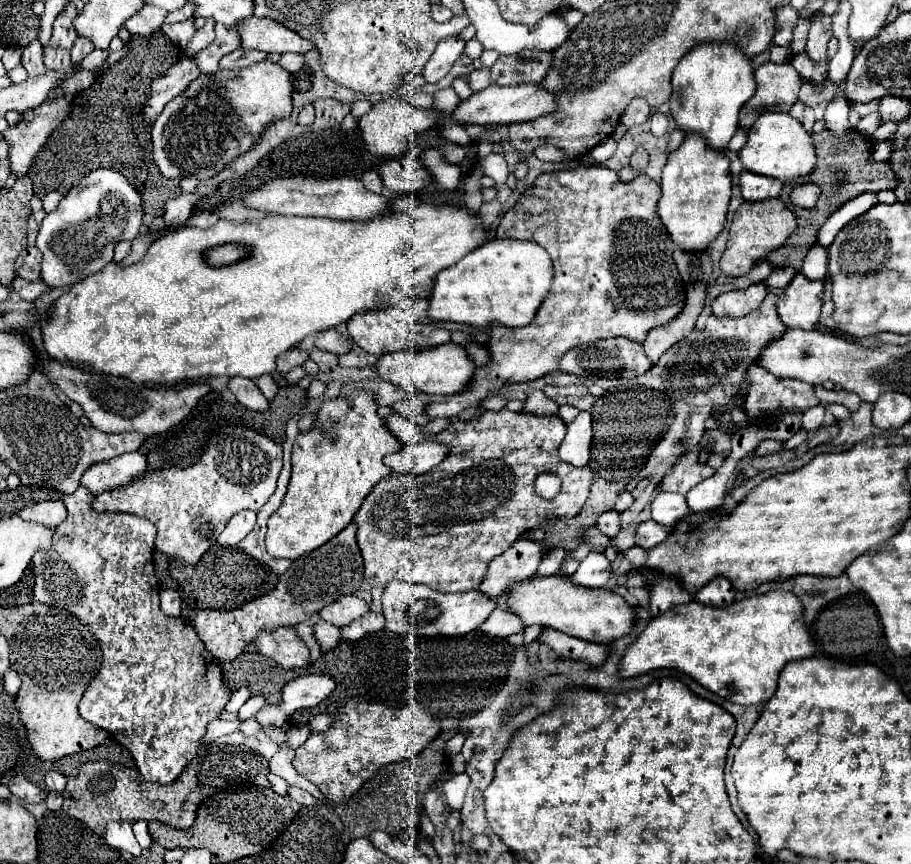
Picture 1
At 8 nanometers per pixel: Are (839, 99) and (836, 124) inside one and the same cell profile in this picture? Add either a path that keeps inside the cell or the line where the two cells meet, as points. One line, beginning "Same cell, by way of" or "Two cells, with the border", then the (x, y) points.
Same cell, by way of (840, 113)

